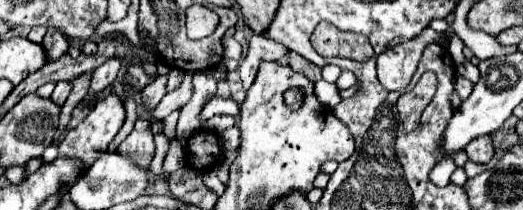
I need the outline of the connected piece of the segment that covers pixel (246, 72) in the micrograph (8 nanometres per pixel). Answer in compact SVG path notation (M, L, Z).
M253 34L251 42L249 42L249 50L247 50L247 54L239 66L243 90L251 88L257 74L257 68L263 60L281 60L287 52L289 50L283 44L277 44L275 40L267 40L261 34Z

